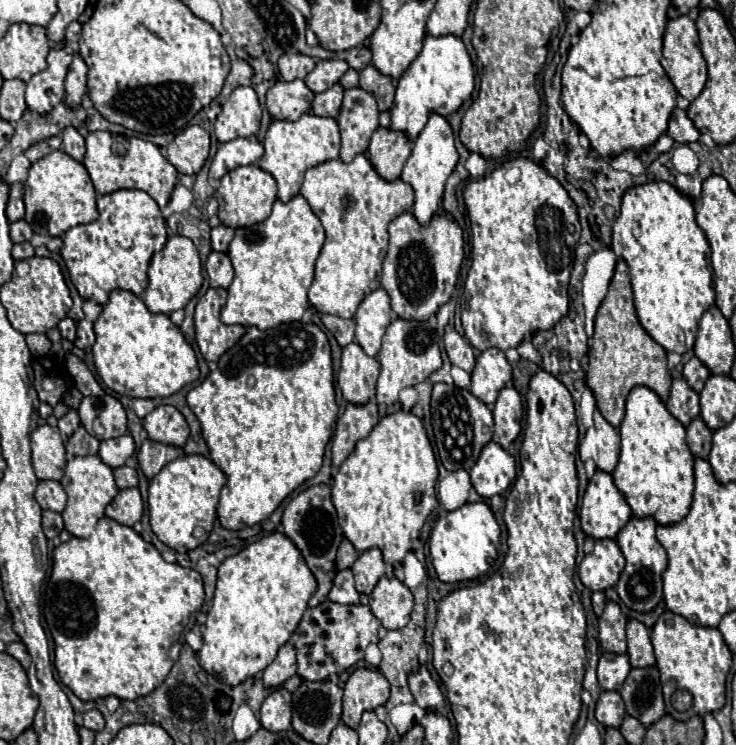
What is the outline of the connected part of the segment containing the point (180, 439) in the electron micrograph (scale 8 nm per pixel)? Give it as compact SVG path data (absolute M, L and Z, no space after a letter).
M157 406L143 418L143 428L151 440L177 448L181 448L189 436L189 426L183 414L173 406Z

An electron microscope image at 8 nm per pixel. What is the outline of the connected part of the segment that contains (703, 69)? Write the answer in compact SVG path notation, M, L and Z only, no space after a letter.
M679 16L667 22L665 28L665 36L663 36L663 60L661 66L665 68L669 80L673 82L673 86L677 88L677 92L685 98L685 100L695 100L707 80L707 64L705 58L699 50L699 38L697 38L697 28L695 22L689 16Z

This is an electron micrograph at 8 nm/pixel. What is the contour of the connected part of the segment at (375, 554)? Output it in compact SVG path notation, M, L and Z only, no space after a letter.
M371 548L367 552L361 552L351 570L355 576L357 592L359 594L371 594L373 588L377 586L379 578L385 574L385 562L381 558L381 550Z

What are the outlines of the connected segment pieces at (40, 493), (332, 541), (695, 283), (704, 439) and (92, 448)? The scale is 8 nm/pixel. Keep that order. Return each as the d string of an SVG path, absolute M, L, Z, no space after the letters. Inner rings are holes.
M41 480L35 492L35 500L39 502L39 506L43 510L53 510L53 512L63 512L65 502L67 502L67 494L63 490L63 486L55 480Z
M325 484L311 486L307 490L303 490L299 496L295 496L287 504L287 508L283 512L283 518L281 518L281 524L283 524L285 536L299 548L303 560L307 562L309 570L313 572L313 576L317 580L317 590L315 590L315 594L309 600L309 606L315 608L321 602L325 602L327 596L329 596L329 592L331 592L333 576L337 572L335 570L335 554L337 554L337 548L339 548L341 540L343 540L341 528L337 524L335 506L331 502L331 490L329 490L329 486L325 486Z
M649 182L641 186L633 186L625 192L621 214L613 222L613 242L611 250L617 258L625 260L629 266L631 286L633 286L633 300L635 312L645 328L645 332L661 344L667 352L685 354L693 350L695 332L699 328L699 320L707 308L715 302L713 290L713 268L709 264L709 242L703 230L695 222L693 202L681 196L671 184L667 182Z
M697 416L687 426L687 446L695 458L707 460L711 452L711 436L713 432L705 426L705 422Z
M79 426L69 438L69 448L73 456L95 456L99 452L99 440L91 436L83 426Z

